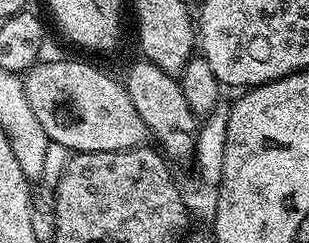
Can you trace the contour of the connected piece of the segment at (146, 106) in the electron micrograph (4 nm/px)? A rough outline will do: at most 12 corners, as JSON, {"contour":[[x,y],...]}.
{"contour":[[149,60],[124,85],[169,159],[195,153],[196,116],[179,81]]}

